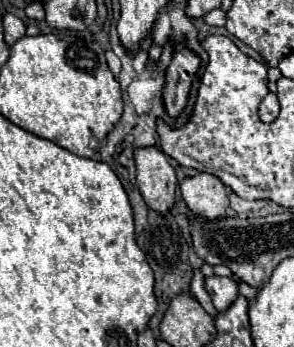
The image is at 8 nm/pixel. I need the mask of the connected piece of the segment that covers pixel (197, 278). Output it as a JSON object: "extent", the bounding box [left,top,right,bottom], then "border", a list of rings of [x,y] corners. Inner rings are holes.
{"extent":[190,269,218,317],"border":[[[193,269],[192,280],[190,283],[190,293],[202,303],[202,307],[206,309],[206,313],[208,315],[212,315],[212,317],[216,317],[218,315],[218,311],[214,309],[214,305],[212,305],[212,299],[210,299],[210,295],[206,293],[206,289],[204,286],[205,277],[201,273],[200,269]]]}

